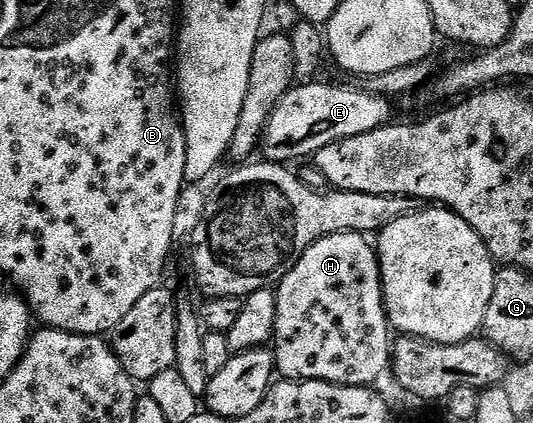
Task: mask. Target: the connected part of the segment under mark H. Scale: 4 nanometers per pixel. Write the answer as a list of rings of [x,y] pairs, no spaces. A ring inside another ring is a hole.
[[[336,232],[330,236],[324,236],[305,251],[303,258],[299,258],[299,262],[295,262],[292,270],[281,279],[280,284],[276,285],[275,291],[273,288],[264,288],[255,294],[244,297],[243,301],[242,309],[239,310],[239,319],[227,333],[230,349],[234,353],[239,353],[248,352],[251,348],[263,348],[270,343],[268,340],[273,336],[274,345],[272,344],[272,347],[275,349],[275,368],[286,380],[318,380],[328,384],[344,384],[346,388],[368,388],[376,385],[376,380],[384,372],[386,375],[390,371],[391,329],[389,320],[385,317],[385,295],[381,289],[381,263],[377,257],[377,249],[371,243],[368,235],[360,232]]]

